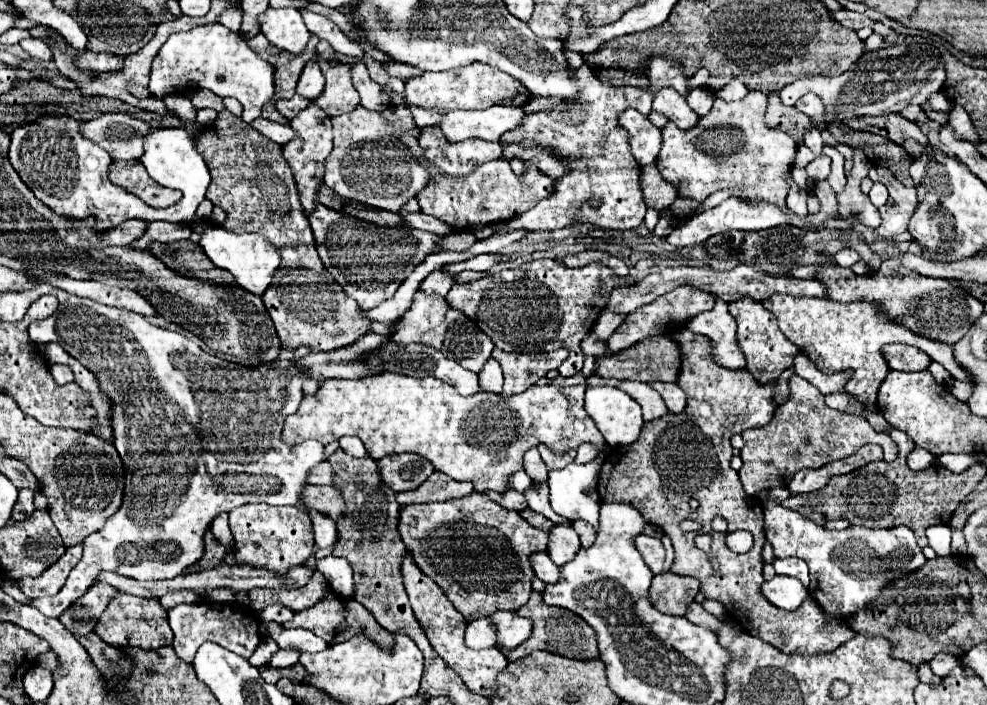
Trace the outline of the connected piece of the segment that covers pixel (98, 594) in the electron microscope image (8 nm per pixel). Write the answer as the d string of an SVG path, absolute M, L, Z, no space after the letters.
M95 582L95 586L91 586L81 598L77 598L59 616L59 622L75 636L91 634L95 630L95 624L97 624L99 616L107 608L107 602L111 600L113 594L117 594L115 588L111 588L103 582Z

